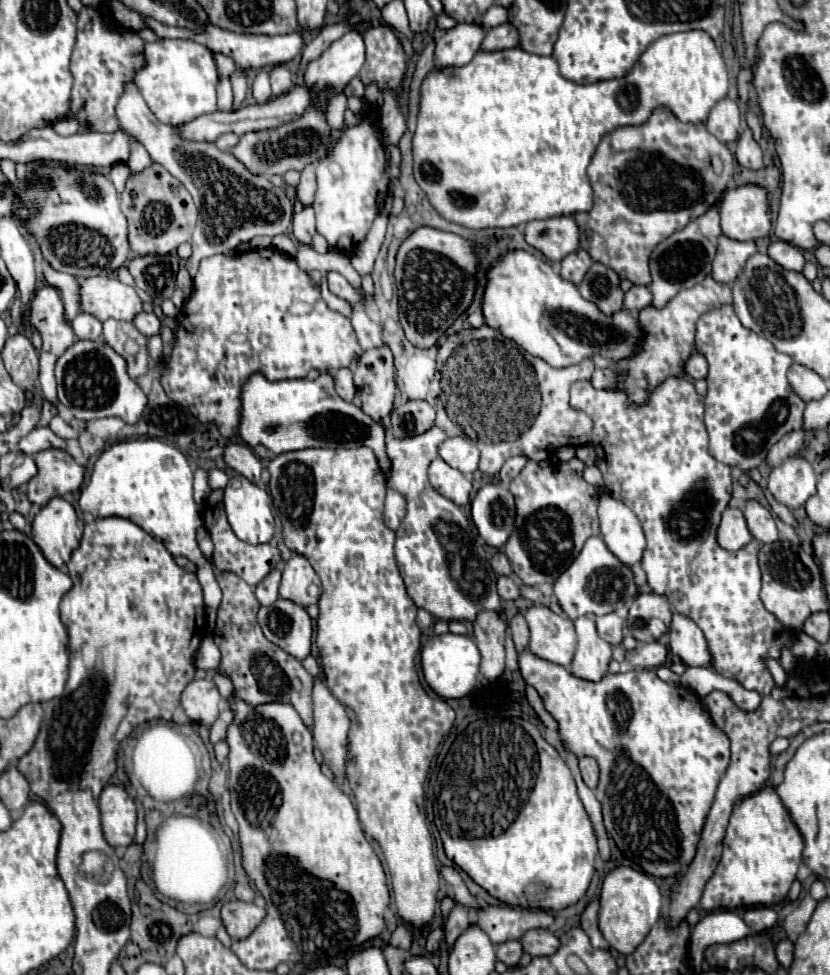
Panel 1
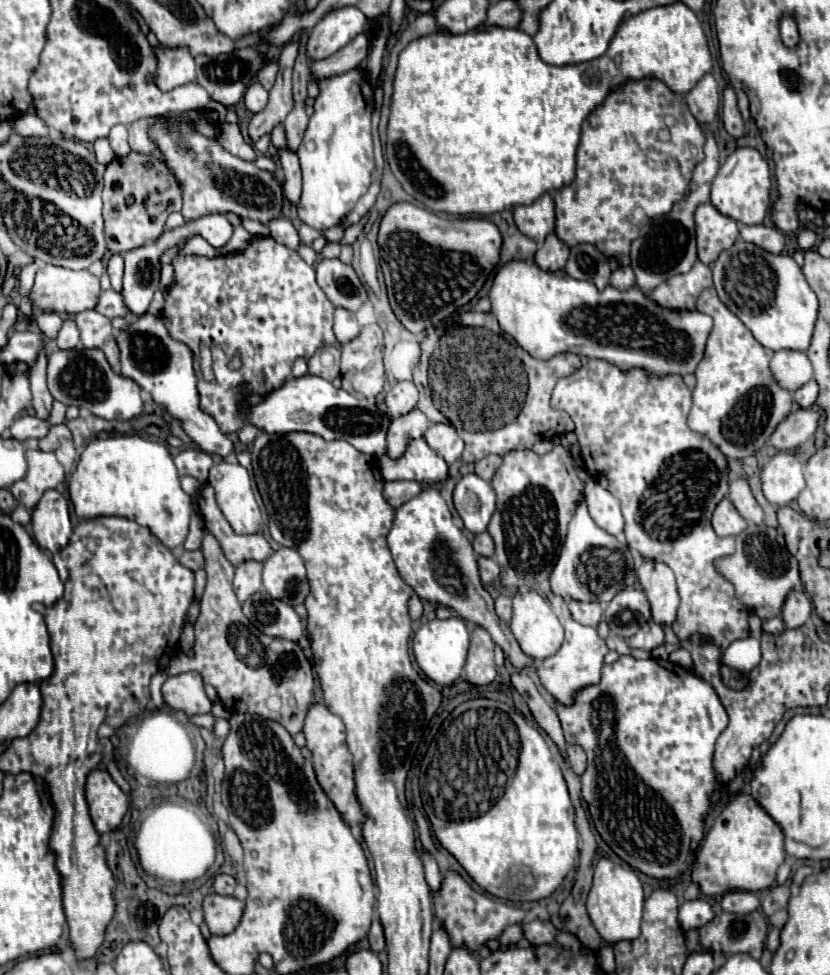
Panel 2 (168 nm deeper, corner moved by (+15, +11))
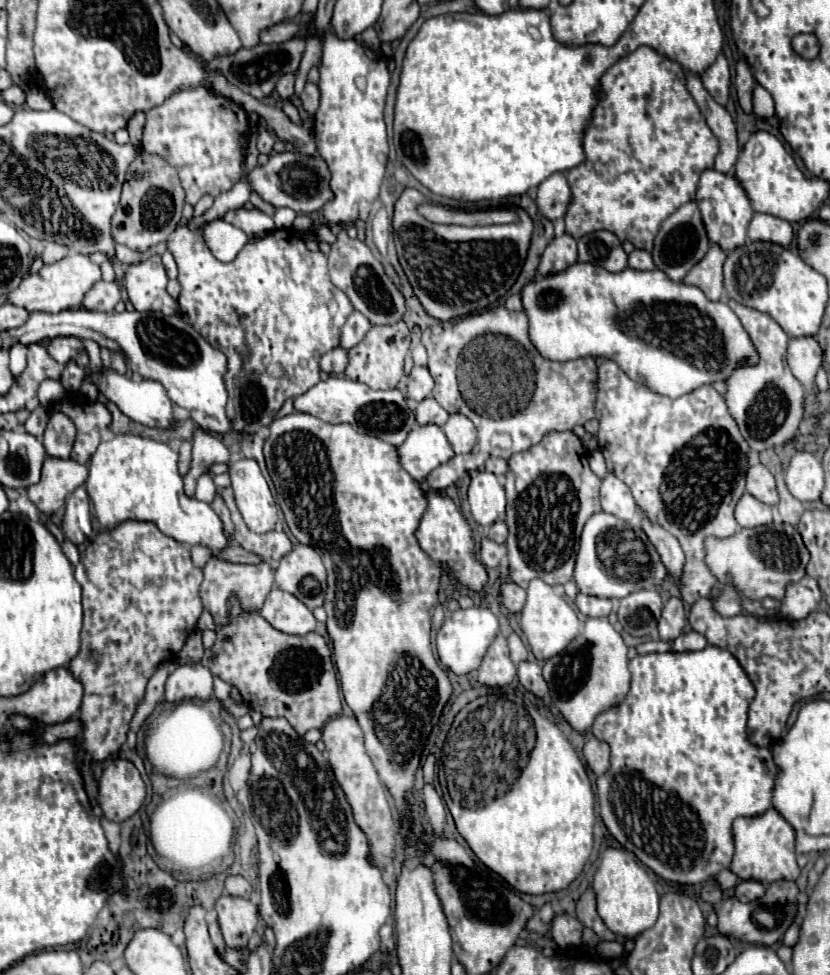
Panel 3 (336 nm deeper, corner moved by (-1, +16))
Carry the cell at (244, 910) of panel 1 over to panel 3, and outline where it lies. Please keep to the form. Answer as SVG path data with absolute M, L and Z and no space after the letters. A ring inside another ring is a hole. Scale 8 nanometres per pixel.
M224 894L216 900L216 912L226 946L248 946L258 926L258 908L246 898Z

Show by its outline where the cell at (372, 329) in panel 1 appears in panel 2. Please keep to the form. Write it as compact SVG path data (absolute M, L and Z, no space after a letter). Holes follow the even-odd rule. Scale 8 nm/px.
M338 307L336 315L334 315L334 335L336 335L336 341L340 345L344 345L344 343L352 341L358 333L360 333L360 325L358 325L354 313Z

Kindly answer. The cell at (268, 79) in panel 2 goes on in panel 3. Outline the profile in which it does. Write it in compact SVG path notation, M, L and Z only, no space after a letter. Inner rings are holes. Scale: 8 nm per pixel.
M284 74L276 84L276 92L280 98L290 98L294 94L294 74Z

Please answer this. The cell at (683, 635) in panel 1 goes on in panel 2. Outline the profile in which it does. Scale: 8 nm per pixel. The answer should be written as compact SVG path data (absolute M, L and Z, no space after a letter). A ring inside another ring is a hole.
M644 559L638 567L638 579L652 607L652 619L660 625L672 625L678 611L678 591L672 569L662 561Z

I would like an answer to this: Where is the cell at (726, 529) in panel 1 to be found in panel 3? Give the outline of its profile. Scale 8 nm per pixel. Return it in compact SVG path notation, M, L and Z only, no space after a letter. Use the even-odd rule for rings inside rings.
M744 494L736 504L736 522L742 528L756 528L772 522L772 512L766 504L756 500L752 494Z

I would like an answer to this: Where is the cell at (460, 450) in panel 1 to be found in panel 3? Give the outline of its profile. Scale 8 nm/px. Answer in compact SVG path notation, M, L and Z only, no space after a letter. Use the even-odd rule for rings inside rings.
M452 414L448 422L442 426L442 430L456 454L468 454L476 444L476 428L462 414Z

